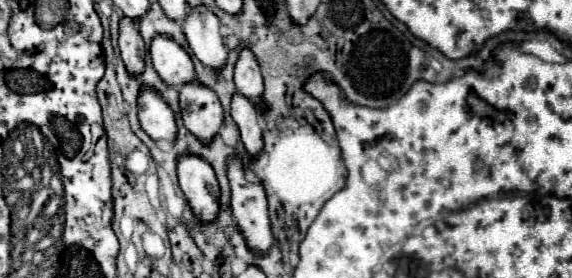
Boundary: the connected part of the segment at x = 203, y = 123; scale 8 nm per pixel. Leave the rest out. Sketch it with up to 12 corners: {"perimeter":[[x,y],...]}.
{"perimeter":[[197,82],[179,90],[185,128],[203,144],[223,124],[219,98]]}

